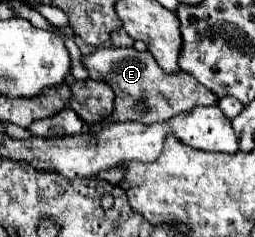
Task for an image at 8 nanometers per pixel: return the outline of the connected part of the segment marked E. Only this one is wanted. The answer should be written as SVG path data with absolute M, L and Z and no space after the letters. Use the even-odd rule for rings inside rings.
M100 48L94 54L88 54L82 58L84 68L90 72L90 78L108 82L116 94L114 101L114 112L100 123L90 126L90 131L94 135L109 122L126 122L126 120L138 120L144 124L154 124L154 122L166 122L172 116L178 116L182 112L188 112L196 106L210 106L218 102L218 96L204 88L192 74L188 72L176 72L168 74L164 72L152 52L138 52L136 48ZM138 100L144 100L150 108L148 114L138 114L134 112L134 104Z

